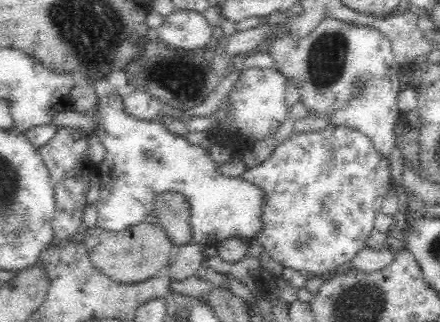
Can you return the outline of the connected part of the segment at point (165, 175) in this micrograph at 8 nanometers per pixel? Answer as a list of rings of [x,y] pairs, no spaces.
[[[107,80],[92,81],[98,96],[98,137],[104,145],[106,163],[110,165],[112,179],[112,191],[102,193],[102,201],[95,206],[98,215],[97,225],[107,230],[123,230],[132,224],[143,222],[146,215],[154,209],[154,197],[158,193],[166,193],[166,190],[176,190],[182,193],[189,202],[191,208],[191,238],[197,244],[218,245],[229,237],[245,237],[257,239],[260,231],[264,229],[262,222],[267,193],[262,186],[240,177],[226,177],[222,175],[217,165],[210,157],[205,146],[192,145],[189,141],[174,133],[170,133],[157,119],[142,120],[128,115],[123,110],[121,96],[115,87]]]

